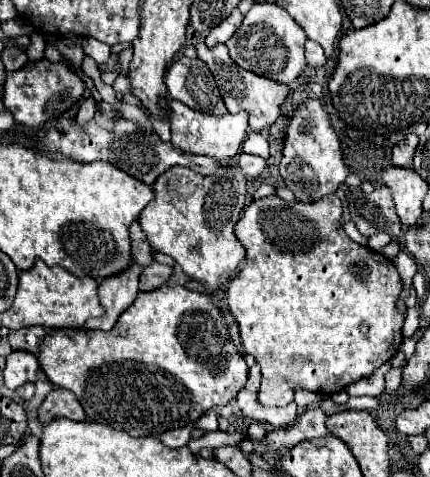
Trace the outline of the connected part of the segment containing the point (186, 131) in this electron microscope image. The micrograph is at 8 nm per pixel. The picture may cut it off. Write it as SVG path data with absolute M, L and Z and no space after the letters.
M171 101L171 111L173 111L171 143L177 149L181 149L183 153L209 155L217 161L227 161L227 159L233 159L239 153L239 147L243 145L243 141L247 137L249 115L245 111L235 113L235 115L227 113L223 117L215 117L215 115L205 115L201 111L193 111L179 101Z

